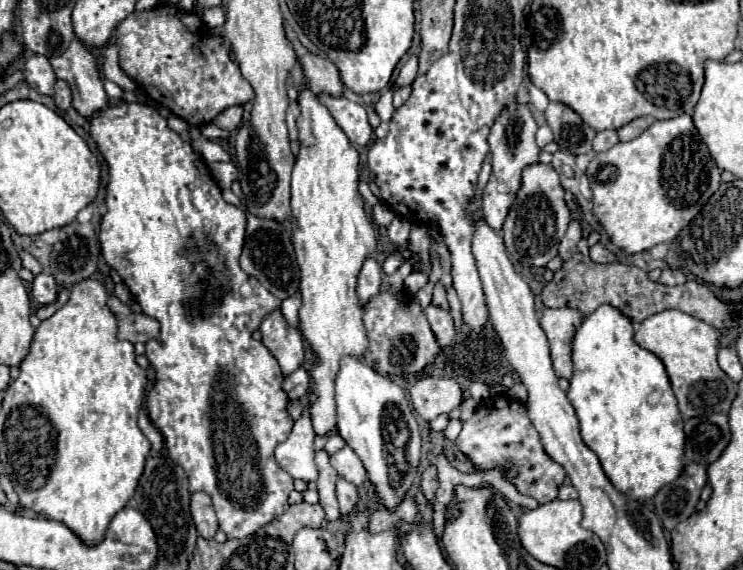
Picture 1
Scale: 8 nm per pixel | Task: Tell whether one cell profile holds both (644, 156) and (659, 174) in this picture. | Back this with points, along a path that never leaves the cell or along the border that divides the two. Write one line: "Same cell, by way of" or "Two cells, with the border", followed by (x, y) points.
Same cell, by way of (652, 166)

